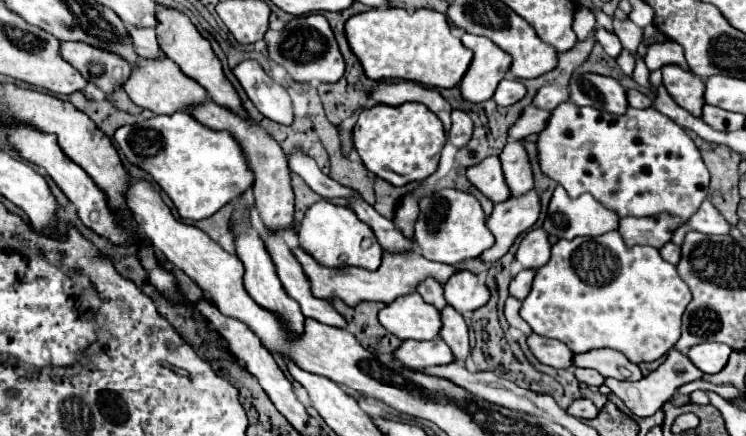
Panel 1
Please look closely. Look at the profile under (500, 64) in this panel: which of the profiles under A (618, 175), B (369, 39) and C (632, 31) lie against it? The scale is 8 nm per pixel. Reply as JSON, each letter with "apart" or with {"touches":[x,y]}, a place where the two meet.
{"A":"apart","B":{"touches":[471,59]},"C":"apart"}

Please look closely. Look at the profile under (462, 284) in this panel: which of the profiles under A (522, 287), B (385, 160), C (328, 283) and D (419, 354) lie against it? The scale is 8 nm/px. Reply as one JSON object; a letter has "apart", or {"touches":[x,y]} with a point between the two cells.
{"A":"apart","B":"apart","C":{"touches":[448,278]},"D":"apart"}

